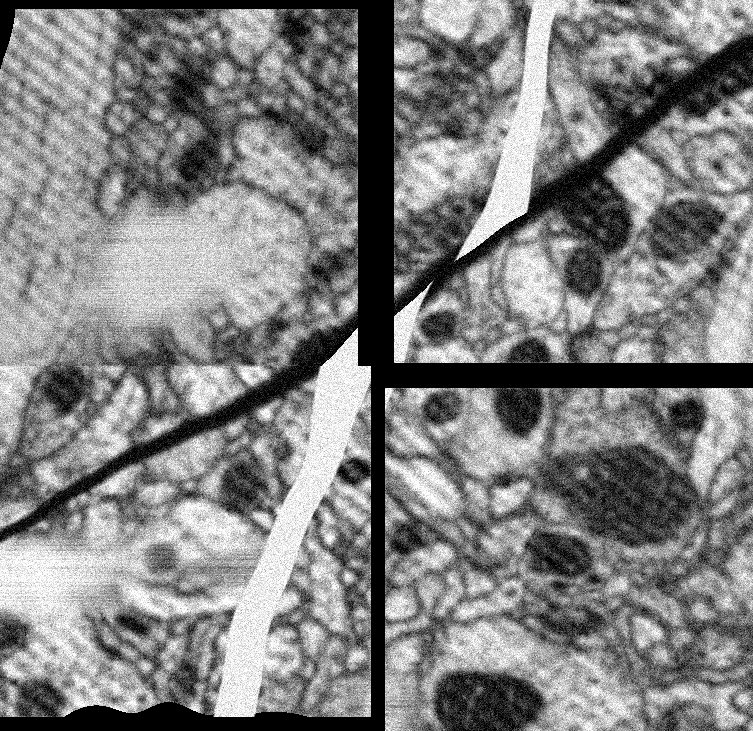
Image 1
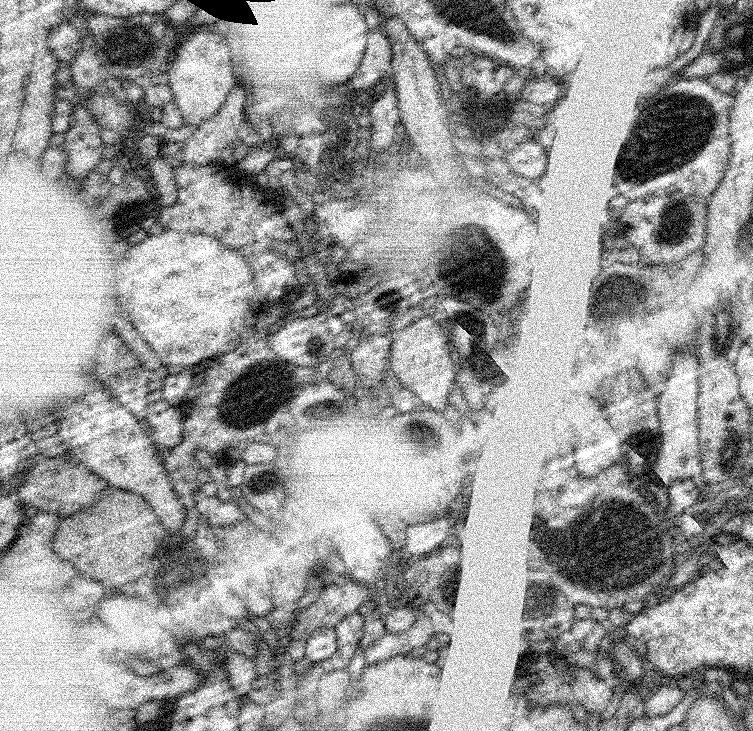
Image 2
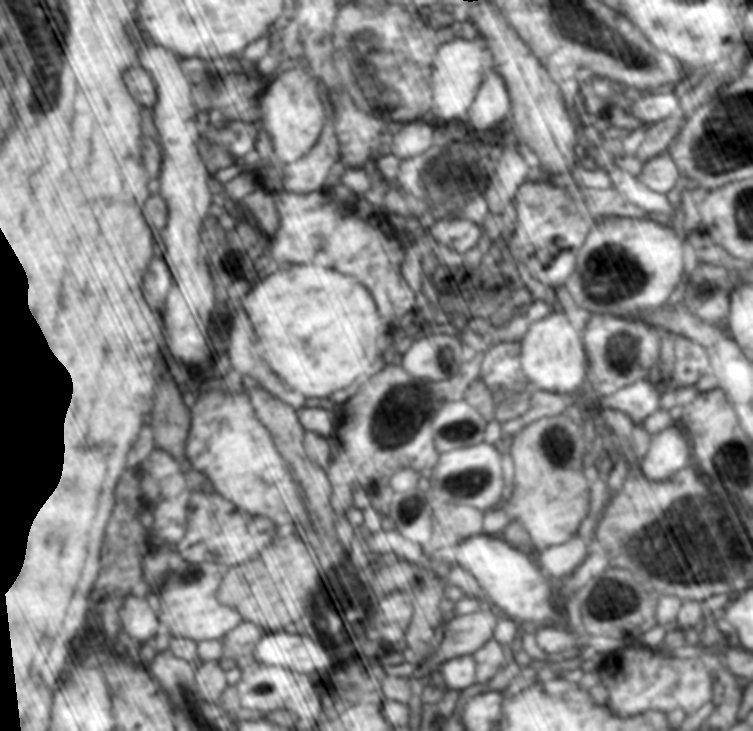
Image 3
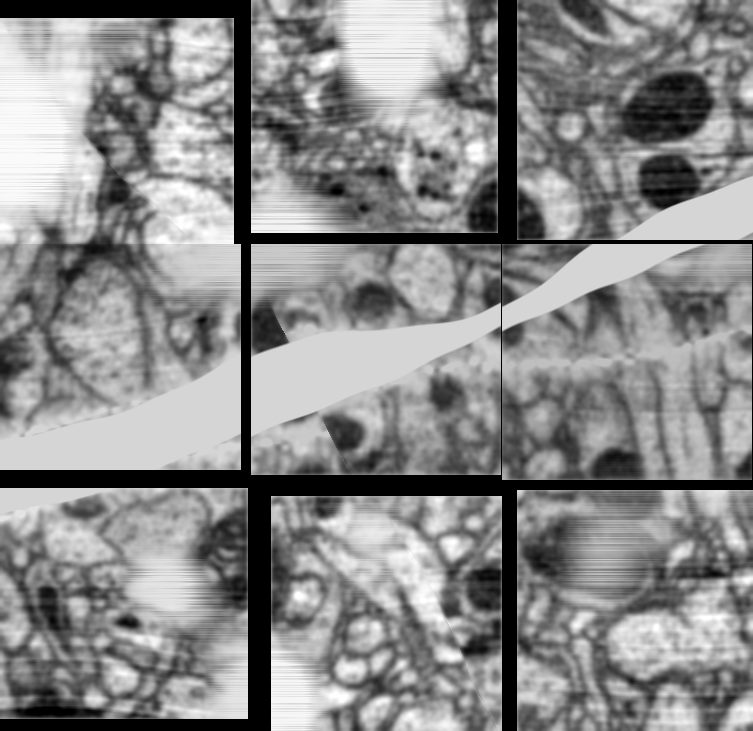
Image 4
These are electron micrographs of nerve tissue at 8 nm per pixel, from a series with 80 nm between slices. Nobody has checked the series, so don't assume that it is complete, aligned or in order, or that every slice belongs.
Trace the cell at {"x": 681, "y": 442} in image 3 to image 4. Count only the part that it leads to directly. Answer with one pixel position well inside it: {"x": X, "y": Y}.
{"x": 545, "y": 468}

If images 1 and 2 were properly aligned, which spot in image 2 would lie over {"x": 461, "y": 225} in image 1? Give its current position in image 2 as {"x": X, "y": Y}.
{"x": 360, "y": 271}

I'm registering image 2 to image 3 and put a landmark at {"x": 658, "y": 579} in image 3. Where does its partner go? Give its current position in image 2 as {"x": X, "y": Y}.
{"x": 574, "y": 585}

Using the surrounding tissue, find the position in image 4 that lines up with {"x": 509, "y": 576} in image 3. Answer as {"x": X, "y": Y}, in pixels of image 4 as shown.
{"x": 418, "y": 580}

